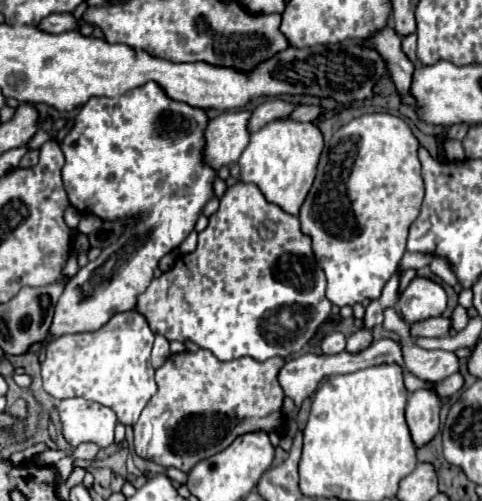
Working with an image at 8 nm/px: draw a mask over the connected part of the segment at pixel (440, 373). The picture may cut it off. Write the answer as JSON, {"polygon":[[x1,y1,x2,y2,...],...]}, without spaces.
{"polygon":[[394,308,384,310,384,322,382,326,388,326,390,332,398,334,398,342,402,346,404,354,404,368,418,376,420,380,444,380,460,370,460,360,454,352,444,350,424,350,414,344,410,336,410,326,400,320,398,312]]}

